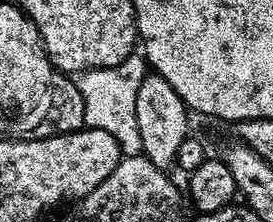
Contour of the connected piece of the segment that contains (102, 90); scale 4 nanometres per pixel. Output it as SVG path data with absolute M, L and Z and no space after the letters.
M134 53L113 67L85 71L79 76L78 84L85 106L84 127L102 129L110 133L125 156L142 152L142 137L138 133L138 89L146 74L143 54Z

